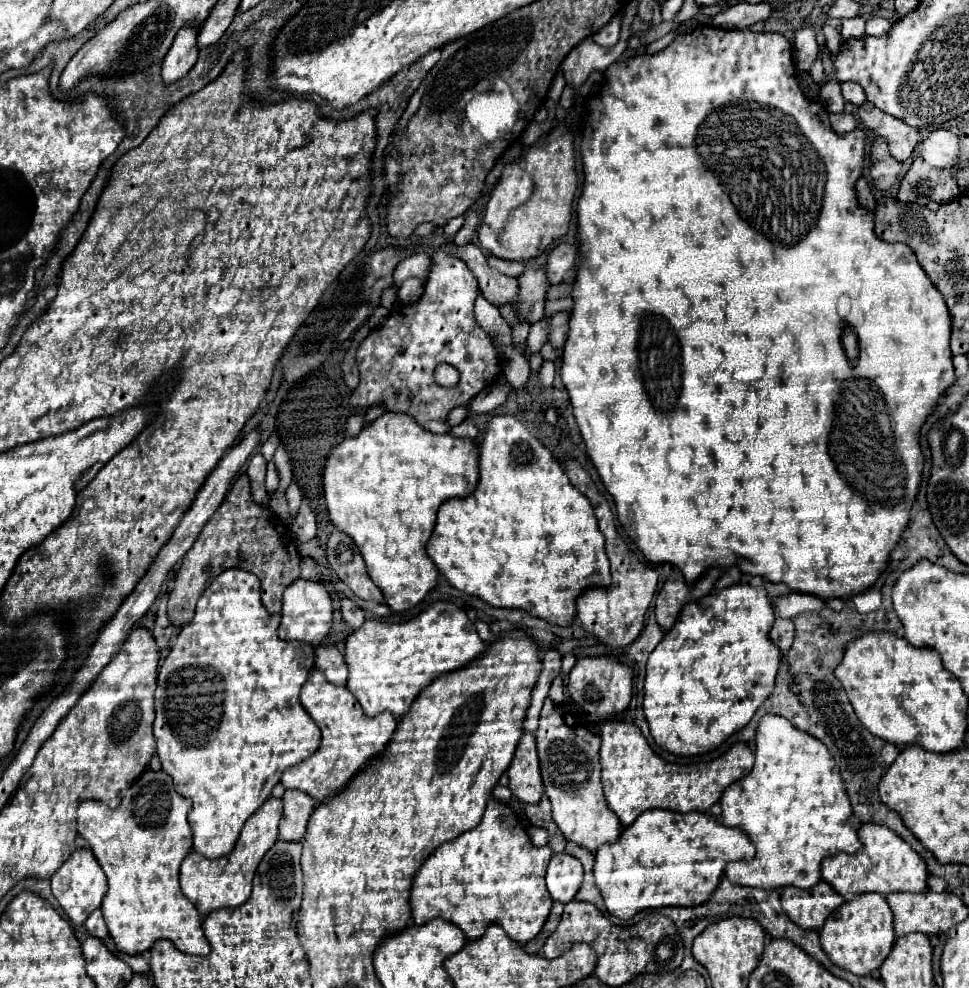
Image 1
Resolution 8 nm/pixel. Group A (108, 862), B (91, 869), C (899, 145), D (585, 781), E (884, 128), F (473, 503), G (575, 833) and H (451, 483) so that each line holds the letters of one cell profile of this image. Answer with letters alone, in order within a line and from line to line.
A
B
C E
D G
F
H

